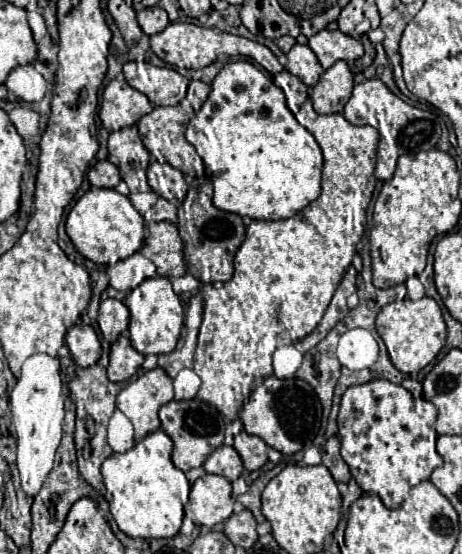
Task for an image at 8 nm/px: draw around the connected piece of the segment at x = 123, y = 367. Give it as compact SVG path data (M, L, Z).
M124 331L112 343L112 349L110 349L110 365L108 365L108 379L112 383L128 381L130 377L134 377L142 369L142 363L144 363L144 355L138 353L132 347L132 343L128 339L128 333Z

